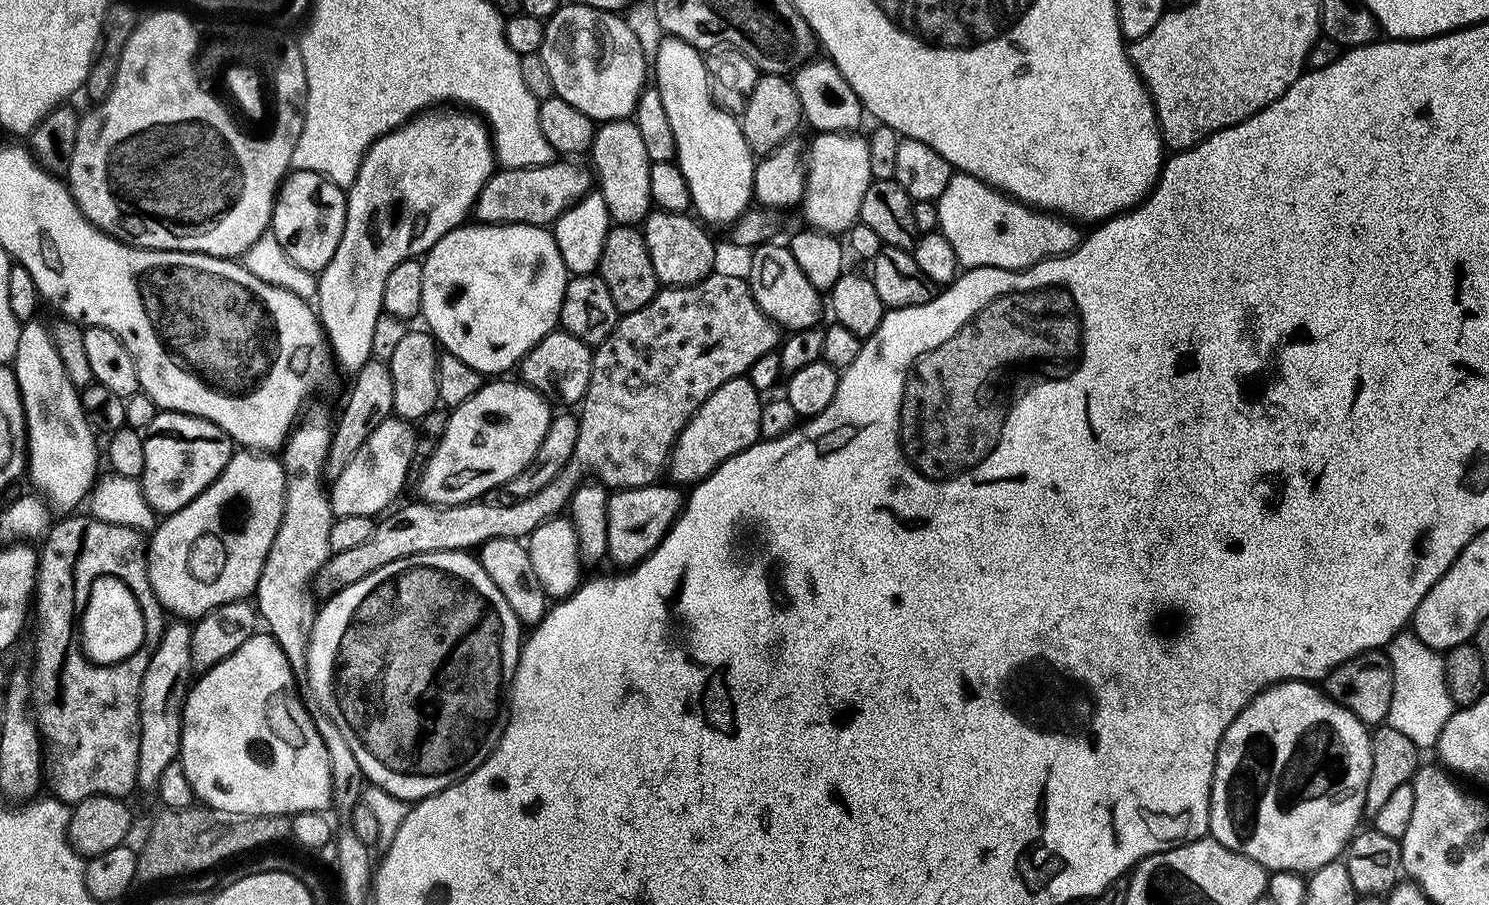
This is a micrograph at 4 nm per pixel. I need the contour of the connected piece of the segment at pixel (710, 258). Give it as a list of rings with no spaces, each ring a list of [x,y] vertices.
[[[659,210],[653,211],[642,221],[654,274],[661,285],[687,286],[712,275],[716,248],[712,245],[711,238],[699,226],[701,227],[691,215],[669,214]]]

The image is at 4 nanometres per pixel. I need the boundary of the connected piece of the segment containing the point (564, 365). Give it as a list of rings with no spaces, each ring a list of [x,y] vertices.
[[[553,330],[546,333],[525,354],[518,365],[518,376],[529,388],[540,393],[545,401],[561,400],[564,404],[579,405],[588,393],[588,383],[592,377],[593,355],[593,349],[582,343],[574,334],[563,330]]]

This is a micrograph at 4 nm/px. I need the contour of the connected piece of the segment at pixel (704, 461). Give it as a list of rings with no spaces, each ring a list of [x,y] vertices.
[[[747,375],[736,376],[714,390],[700,404],[695,416],[680,431],[680,436],[672,446],[670,472],[680,484],[691,485],[713,472],[723,460],[737,456],[751,444],[761,439],[760,410],[761,393],[751,384]]]

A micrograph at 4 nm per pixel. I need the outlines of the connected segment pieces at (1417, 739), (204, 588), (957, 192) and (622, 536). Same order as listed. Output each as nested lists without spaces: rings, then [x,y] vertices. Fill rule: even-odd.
[[[1408,630],[1400,632],[1386,646],[1386,651],[1394,670],[1394,694],[1388,707],[1387,727],[1406,734],[1421,750],[1432,748],[1454,716],[1444,656]]]
[[[256,450],[233,451],[230,462],[226,462],[226,470],[222,470],[222,474],[218,474],[218,478],[214,478],[214,482],[210,482],[210,486],[206,486],[206,490],[202,490],[202,494],[198,494],[198,498],[194,498],[194,502],[190,502],[182,510],[165,515],[157,523],[156,531],[151,533],[146,544],[148,550],[148,577],[150,578],[151,595],[158,598],[158,602],[163,606],[165,613],[176,618],[199,618],[218,606],[229,604],[235,600],[243,600],[255,593],[256,583],[262,574],[262,566],[266,562],[266,554],[270,554],[274,534],[278,534],[278,526],[282,522],[282,514],[284,513],[284,465],[277,457],[275,460],[272,456],[275,455],[261,454]]]
[[[967,174],[953,175],[952,181],[946,186],[935,205],[938,217],[938,228],[953,247],[957,261],[965,269],[970,268],[1011,268],[1023,270],[1032,267],[1054,256],[1063,256],[1079,246],[1082,232],[1075,223],[1040,210],[1033,210],[1023,202],[1009,198],[1005,193],[991,188],[978,178]]]
[[[664,482],[648,484],[644,488],[616,490],[608,497],[608,551],[625,552],[632,562],[639,562],[660,545],[678,515],[678,504],[668,500]]]

